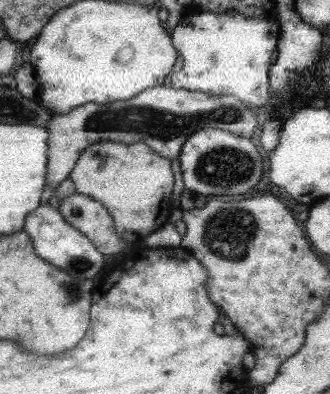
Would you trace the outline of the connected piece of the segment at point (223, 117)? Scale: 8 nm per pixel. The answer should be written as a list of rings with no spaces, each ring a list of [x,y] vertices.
[[[151,86],[128,100],[94,104],[69,109],[68,114],[52,115],[47,123],[49,144],[46,158],[45,185],[54,193],[56,186],[68,178],[78,156],[87,146],[100,141],[142,142],[162,158],[177,159],[182,145],[192,133],[202,128],[230,131],[242,138],[252,136],[256,115],[252,107],[230,95],[213,95],[181,88]]]

